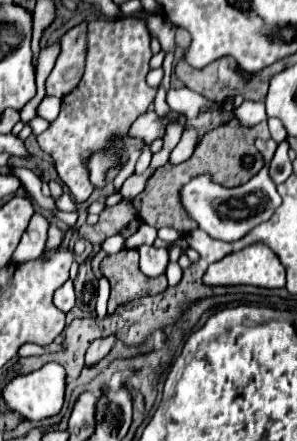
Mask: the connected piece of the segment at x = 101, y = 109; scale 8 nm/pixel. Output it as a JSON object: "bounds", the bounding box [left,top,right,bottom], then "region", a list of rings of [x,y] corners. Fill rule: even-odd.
{"bounds":[37,17,157,205],"region":[[[125,17],[119,21],[89,23],[83,77],[79,85],[61,99],[61,111],[57,119],[51,121],[47,131],[37,135],[39,147],[53,157],[59,177],[69,187],[77,205],[87,201],[87,197],[95,191],[91,183],[87,183],[83,167],[79,167],[79,155],[83,155],[87,147],[95,147],[95,143],[111,139],[111,135],[127,131],[127,127],[139,115],[143,115],[155,99],[157,89],[151,89],[145,83],[149,59],[153,55],[149,39],[149,31],[141,19]]]}

